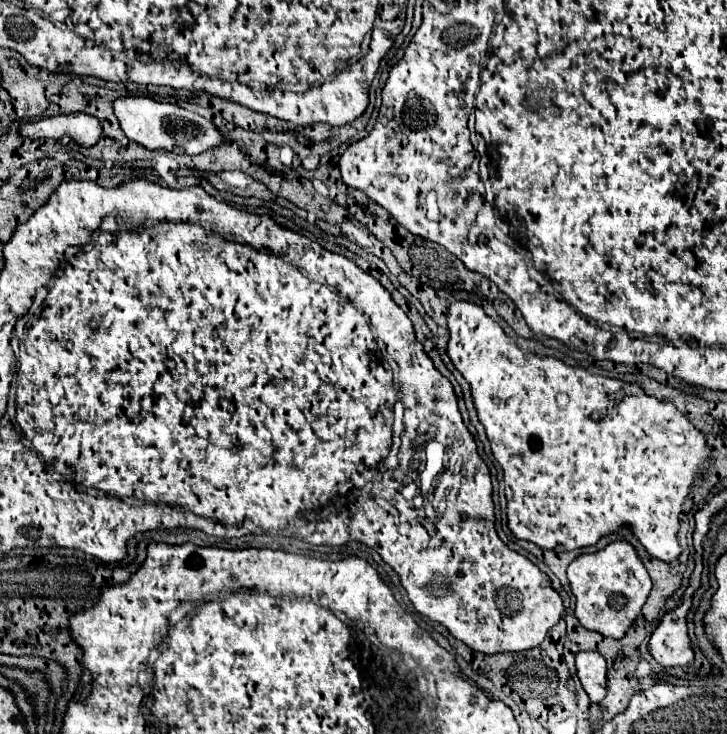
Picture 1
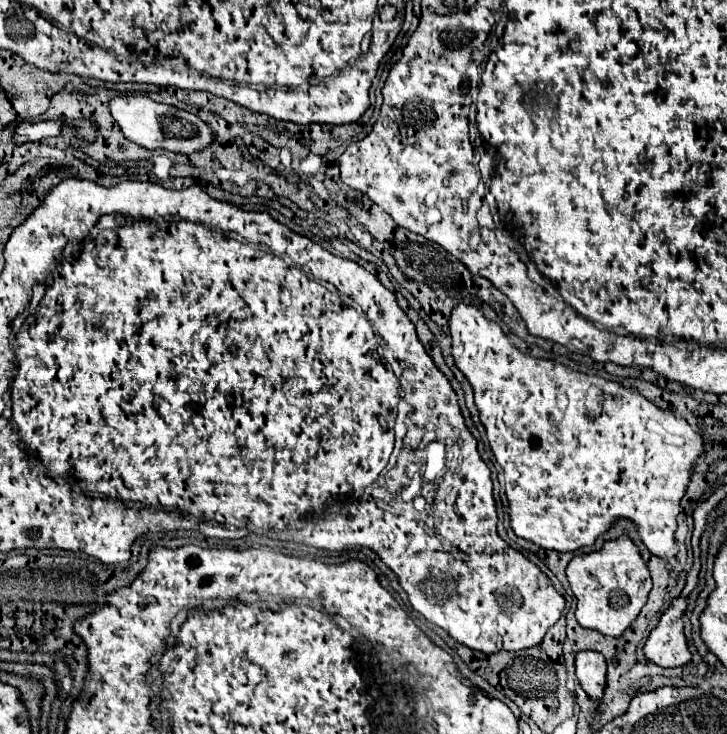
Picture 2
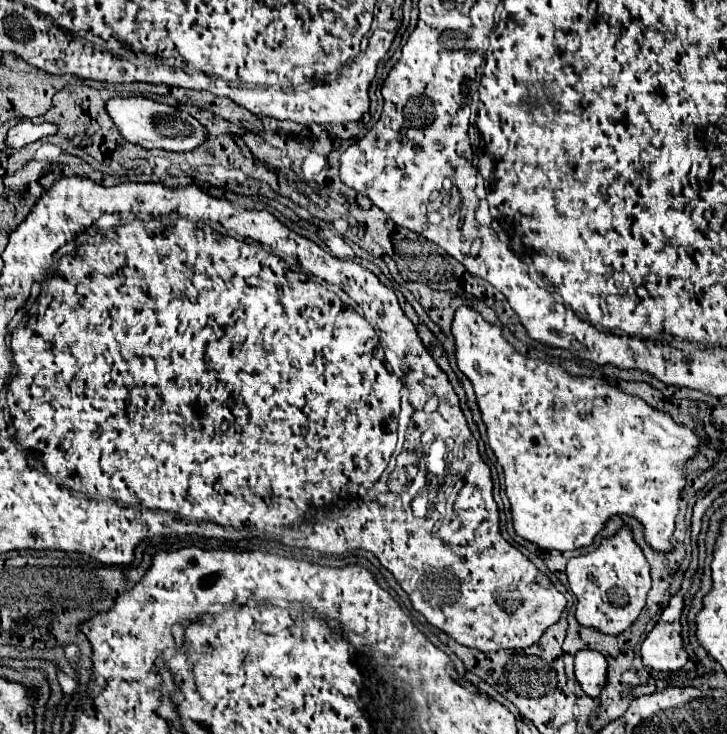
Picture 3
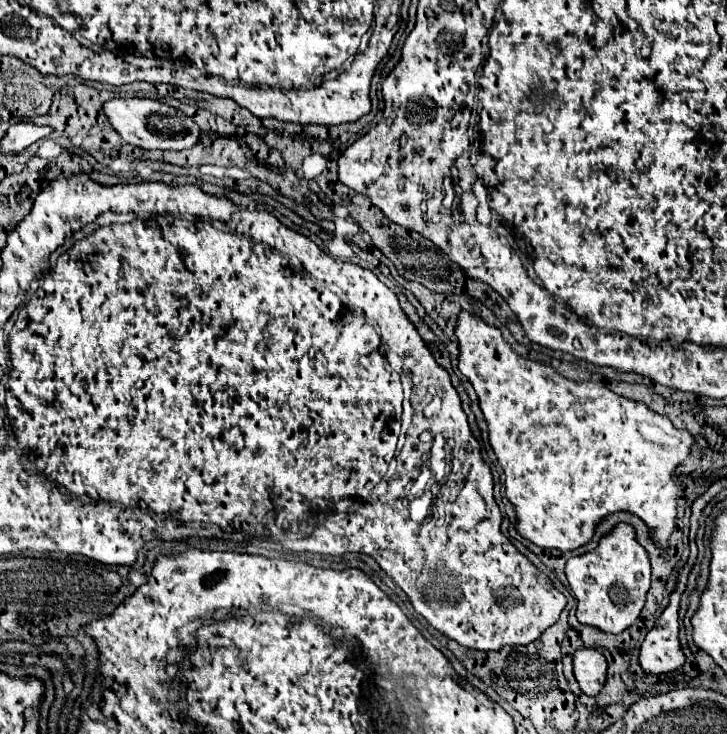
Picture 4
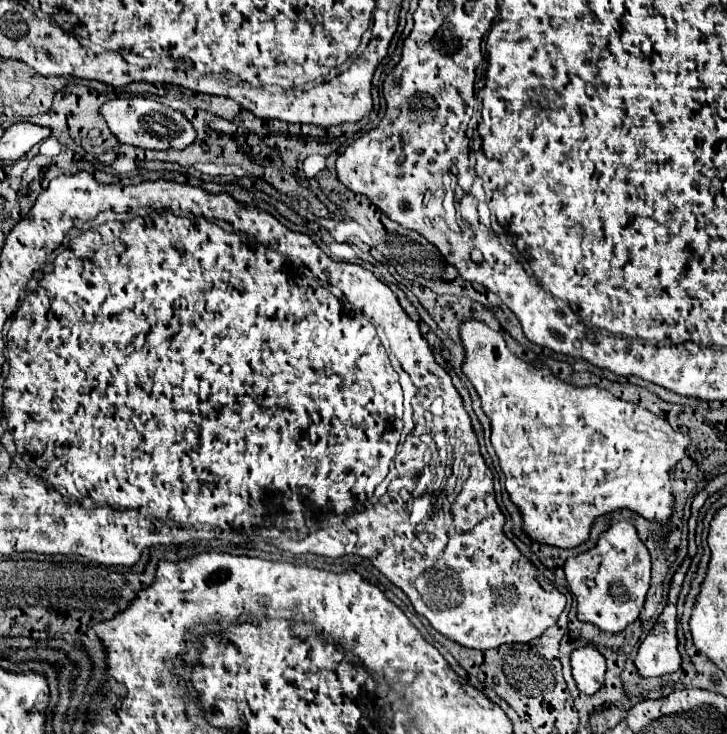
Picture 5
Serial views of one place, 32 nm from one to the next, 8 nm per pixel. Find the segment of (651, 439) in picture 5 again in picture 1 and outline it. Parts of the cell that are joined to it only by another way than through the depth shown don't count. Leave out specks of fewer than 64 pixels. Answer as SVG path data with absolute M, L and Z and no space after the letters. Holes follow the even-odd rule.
M454 302L448 310L448 330L450 330L450 342L448 342L448 354L452 358L452 364L456 366L456 370L470 382L472 388L472 398L474 398L474 406L478 410L478 418L486 428L486 436L490 440L490 448L494 458L498 460L498 464L504 470L504 482L506 482L506 500L508 500L508 526L512 530L512 534L516 538L534 542L536 546L544 548L544 550L554 550L554 552L568 552L568 550L576 550L576 548L584 548L584 546L592 546L596 544L604 534L614 532L618 526L622 524L632 524L634 534L638 536L638 540L646 546L646 550L660 560L674 560L680 556L680 544L676 540L676 532L678 532L678 514L680 514L680 506L684 502L684 498L688 496L688 490L696 478L696 474L700 474L704 468L708 468L708 456L710 456L710 448L706 446L704 434L698 432L684 414L680 414L670 402L660 402L652 396L646 396L642 392L640 386L636 384L624 384L620 380L614 378L606 378L606 376L596 376L590 374L582 368L572 368L556 358L544 358L544 356L534 356L534 354L526 354L522 352L500 328L500 324L496 324L492 318L488 318L484 314L484 310L474 304L474 302Z

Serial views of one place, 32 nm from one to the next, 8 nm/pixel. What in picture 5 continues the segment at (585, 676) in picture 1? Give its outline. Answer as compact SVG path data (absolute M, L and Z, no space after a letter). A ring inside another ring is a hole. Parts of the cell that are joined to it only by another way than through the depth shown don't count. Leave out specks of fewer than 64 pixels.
M592 646L576 648L570 654L570 662L572 662L572 676L580 692L594 694L604 684L606 662L604 662L604 656L596 648Z

